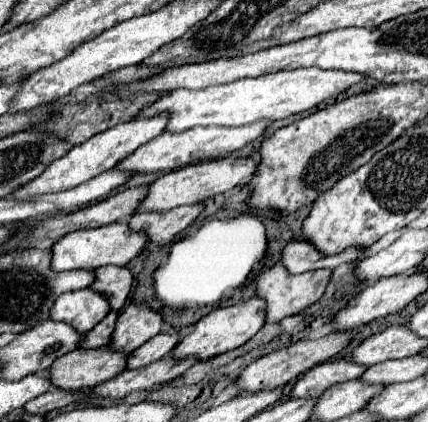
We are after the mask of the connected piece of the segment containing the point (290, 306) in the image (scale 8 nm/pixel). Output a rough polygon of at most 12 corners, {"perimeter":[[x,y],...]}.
{"perimeter":[[279,263],[257,277],[265,321],[319,301],[329,269],[289,275]]}

